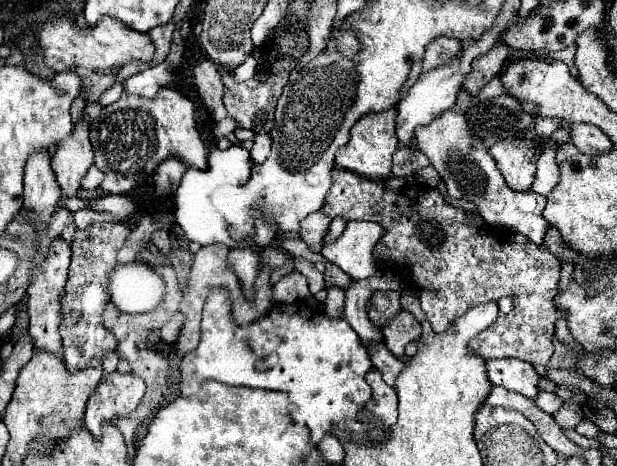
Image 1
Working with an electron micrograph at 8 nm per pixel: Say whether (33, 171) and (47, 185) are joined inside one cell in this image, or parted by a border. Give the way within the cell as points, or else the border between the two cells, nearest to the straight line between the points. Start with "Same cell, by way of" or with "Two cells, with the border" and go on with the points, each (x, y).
Same cell, by way of (40, 166)

